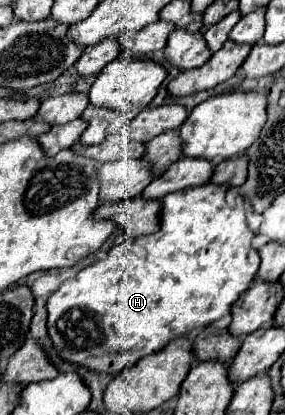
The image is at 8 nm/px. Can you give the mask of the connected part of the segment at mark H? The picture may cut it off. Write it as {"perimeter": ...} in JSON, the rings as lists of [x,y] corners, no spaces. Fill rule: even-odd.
{"perimeter":[[[215,184],[167,194],[161,200],[159,232],[135,238],[133,242],[115,244],[105,260],[95,262],[65,280],[47,300],[47,332],[59,358],[99,374],[115,376],[137,364],[143,356],[163,350],[171,340],[227,316],[233,302],[237,302],[239,294],[245,292],[255,278],[259,254],[251,248],[255,232],[247,226],[243,198],[237,196],[235,204],[229,206],[225,194],[227,188]]]}

